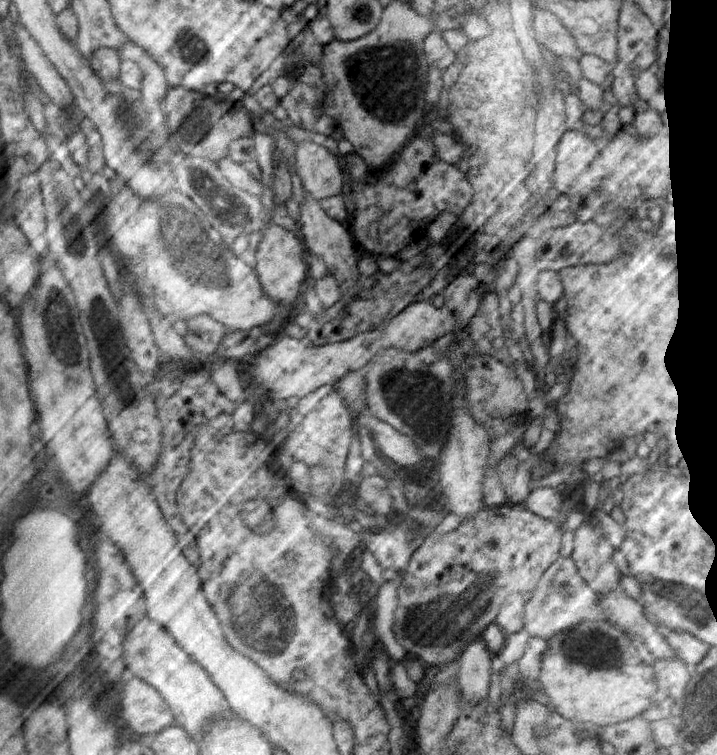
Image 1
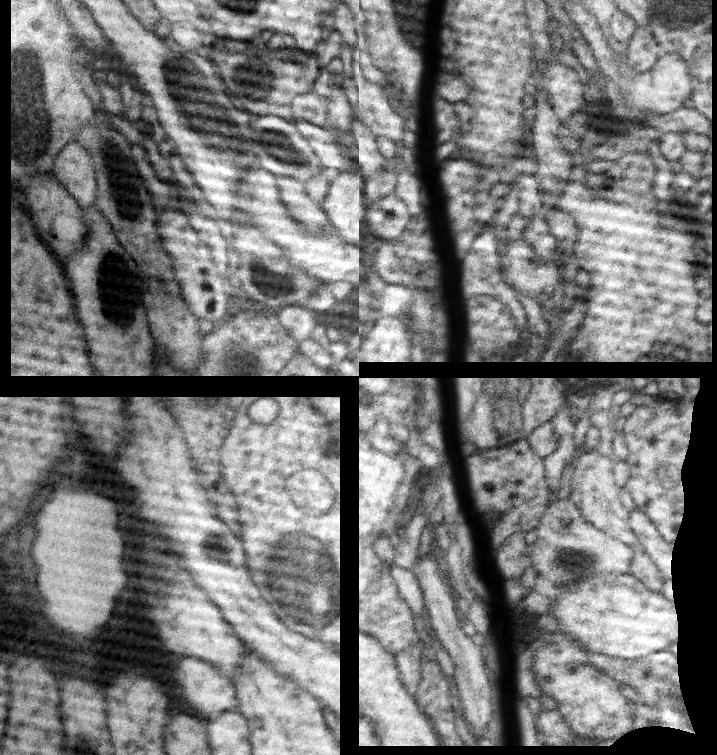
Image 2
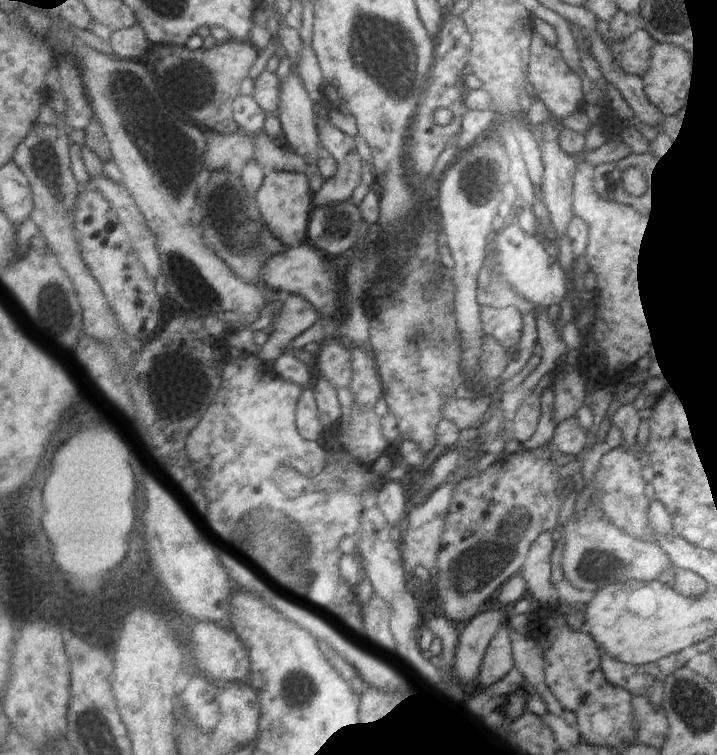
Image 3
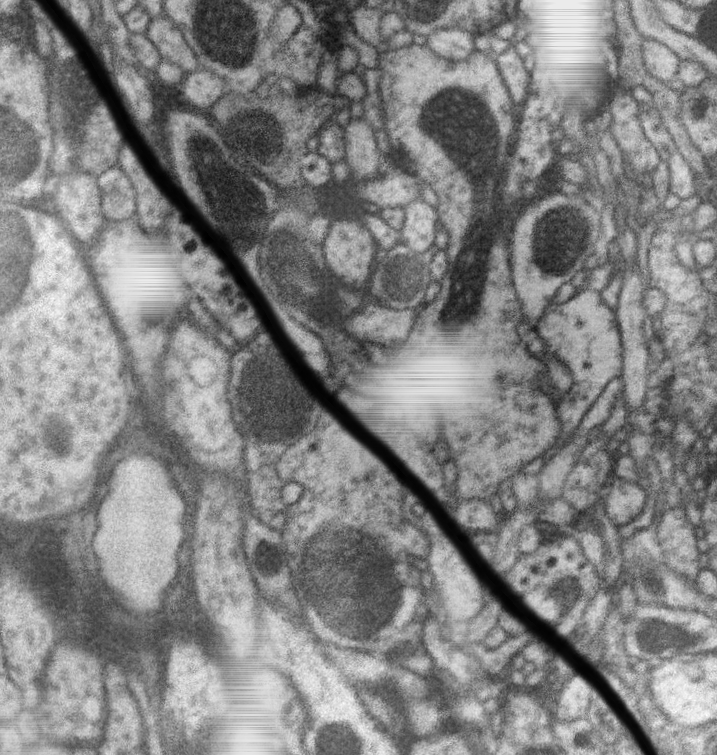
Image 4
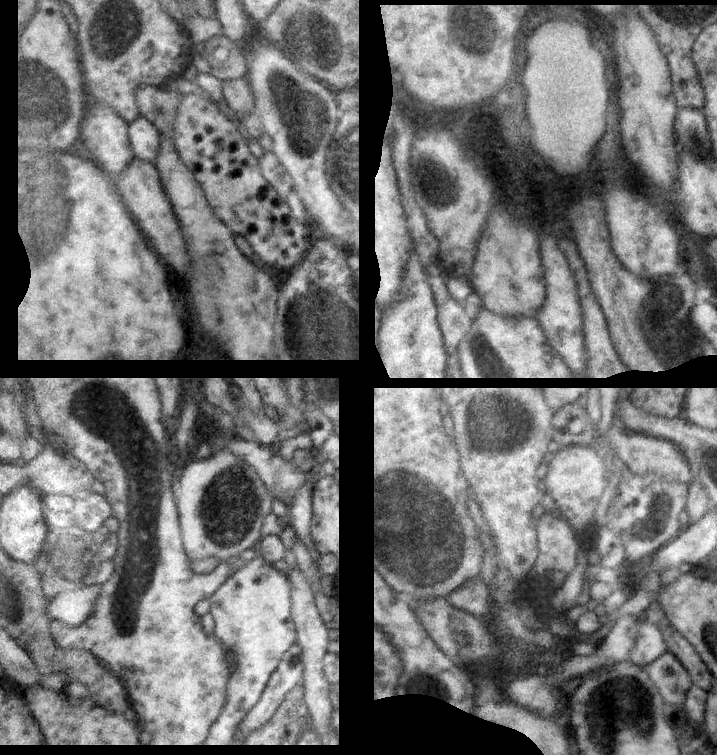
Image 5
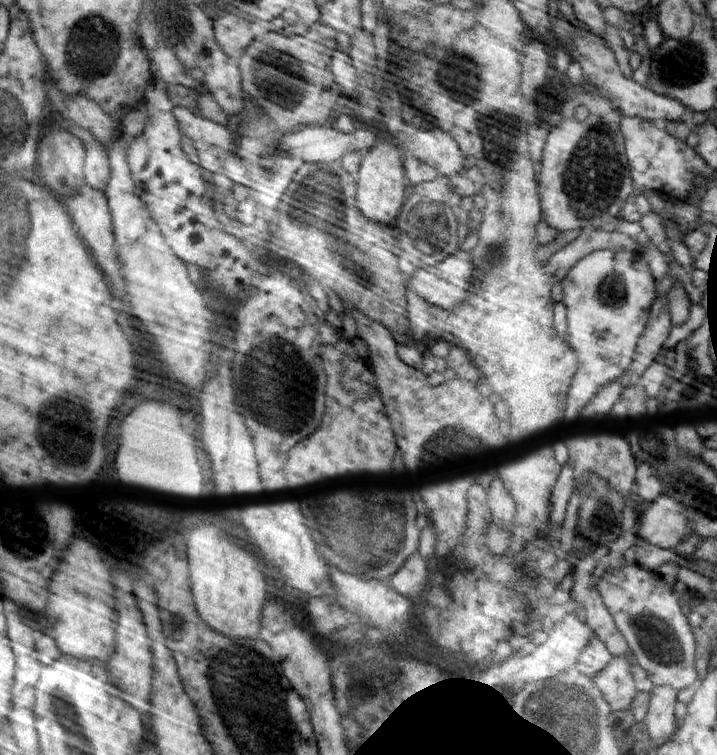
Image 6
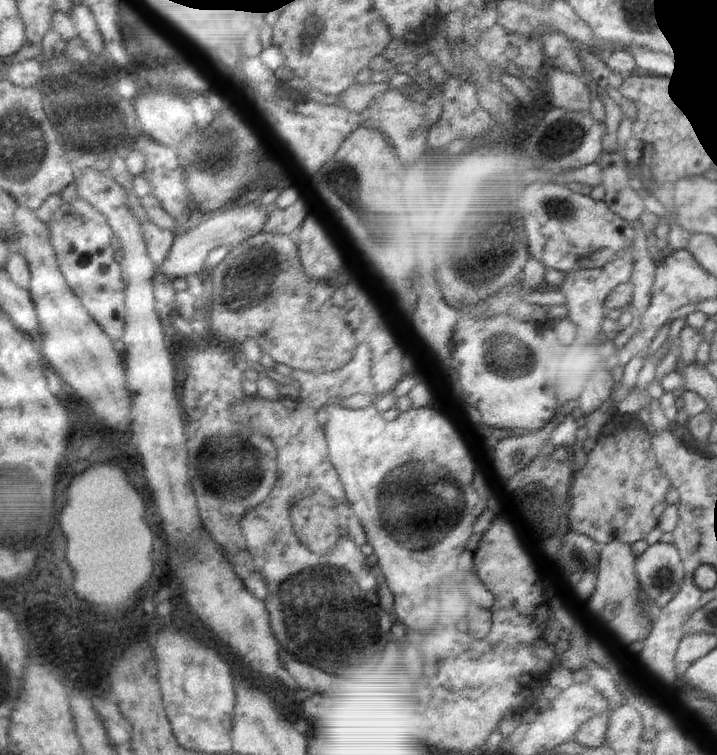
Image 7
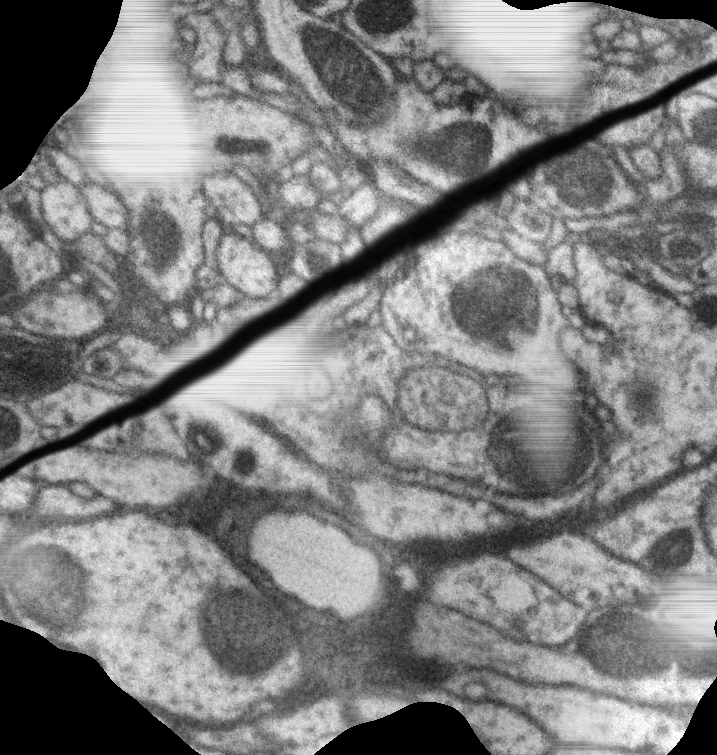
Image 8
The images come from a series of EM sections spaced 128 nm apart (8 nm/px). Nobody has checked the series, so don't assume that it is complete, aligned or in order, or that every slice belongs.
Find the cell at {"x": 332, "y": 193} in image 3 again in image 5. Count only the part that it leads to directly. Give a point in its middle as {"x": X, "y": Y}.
{"x": 92, "y": 511}

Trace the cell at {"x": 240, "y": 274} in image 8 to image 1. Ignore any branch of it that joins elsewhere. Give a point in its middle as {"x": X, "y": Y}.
{"x": 280, "y": 262}

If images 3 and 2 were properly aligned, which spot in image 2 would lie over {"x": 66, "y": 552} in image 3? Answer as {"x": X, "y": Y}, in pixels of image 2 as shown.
{"x": 58, "y": 583}

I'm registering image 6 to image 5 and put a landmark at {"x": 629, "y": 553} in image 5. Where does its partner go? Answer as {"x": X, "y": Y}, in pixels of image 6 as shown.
{"x": 572, "y": 550}

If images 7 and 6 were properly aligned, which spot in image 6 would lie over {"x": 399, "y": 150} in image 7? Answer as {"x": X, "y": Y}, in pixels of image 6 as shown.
{"x": 518, "y": 58}

